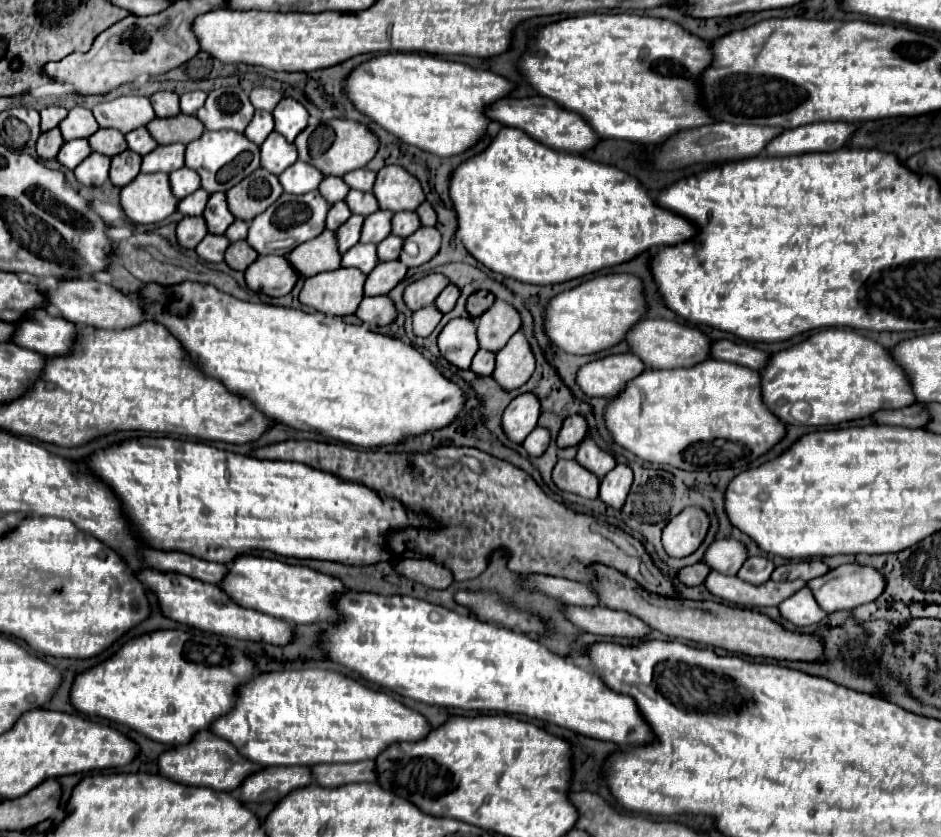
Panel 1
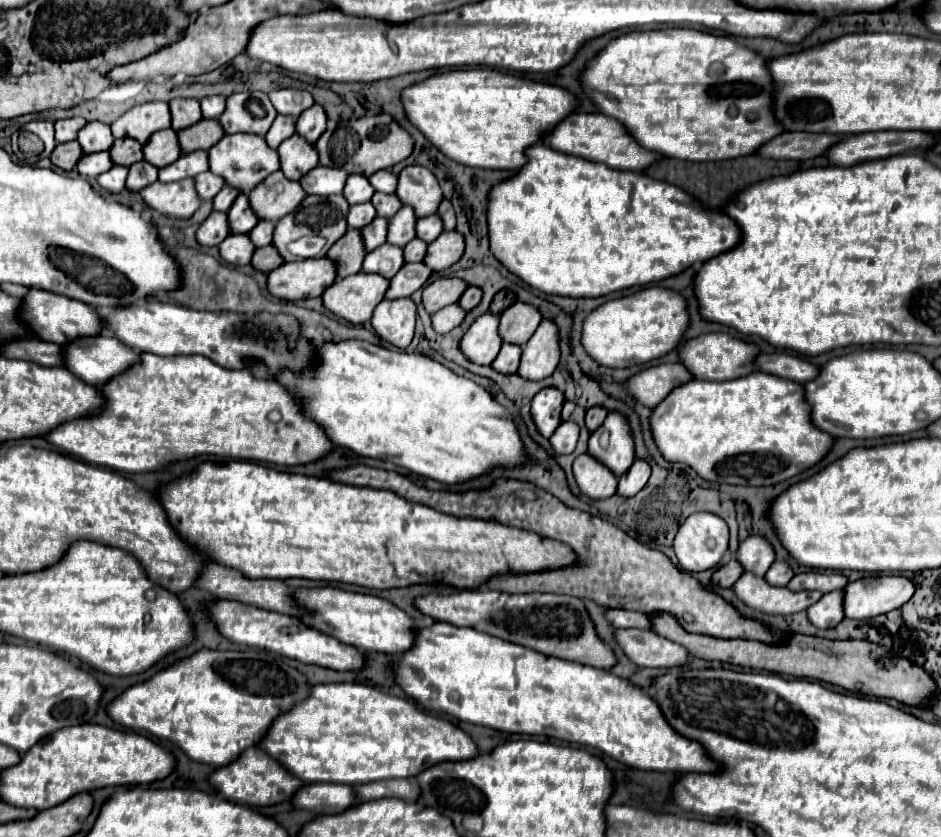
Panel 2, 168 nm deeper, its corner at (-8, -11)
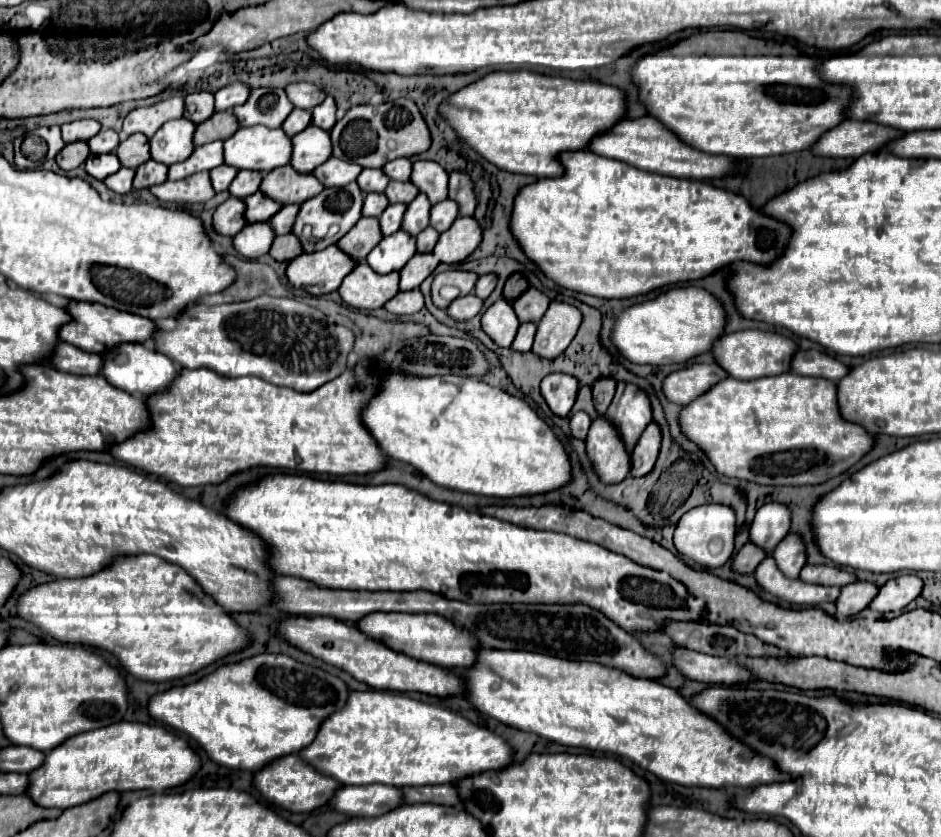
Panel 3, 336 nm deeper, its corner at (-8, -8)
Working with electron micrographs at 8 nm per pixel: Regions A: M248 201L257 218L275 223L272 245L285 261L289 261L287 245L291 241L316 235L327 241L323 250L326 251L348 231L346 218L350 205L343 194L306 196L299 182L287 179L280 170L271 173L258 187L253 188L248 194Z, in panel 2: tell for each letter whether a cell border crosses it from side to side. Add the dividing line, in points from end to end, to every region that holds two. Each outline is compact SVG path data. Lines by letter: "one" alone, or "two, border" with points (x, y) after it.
A: two, border (305, 195), (290, 212), (285, 214), (275, 224)

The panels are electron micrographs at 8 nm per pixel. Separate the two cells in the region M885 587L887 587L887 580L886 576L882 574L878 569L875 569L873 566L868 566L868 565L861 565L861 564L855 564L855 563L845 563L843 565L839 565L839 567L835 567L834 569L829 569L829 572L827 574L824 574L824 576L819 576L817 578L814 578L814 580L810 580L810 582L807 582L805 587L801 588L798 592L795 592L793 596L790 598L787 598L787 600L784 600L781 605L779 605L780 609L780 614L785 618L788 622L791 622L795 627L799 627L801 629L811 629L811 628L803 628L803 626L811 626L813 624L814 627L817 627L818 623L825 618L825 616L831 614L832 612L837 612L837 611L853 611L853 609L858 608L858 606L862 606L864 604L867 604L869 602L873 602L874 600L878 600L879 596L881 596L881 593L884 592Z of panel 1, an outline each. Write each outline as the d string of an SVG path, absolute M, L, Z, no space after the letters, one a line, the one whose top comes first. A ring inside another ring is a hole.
M845 563L829 569L827 574L810 580L806 585L812 589L819 606L829 615L839 610L853 611L858 606L878 600L887 587L887 580L886 576L873 566Z
M807 585L798 592L795 592L795 594L787 598L787 600L784 600L778 607L783 618L791 622L795 627L801 629L811 629L803 628L803 626L811 626L811 624L817 627L818 623L828 615L827 612L819 606L812 589Z

